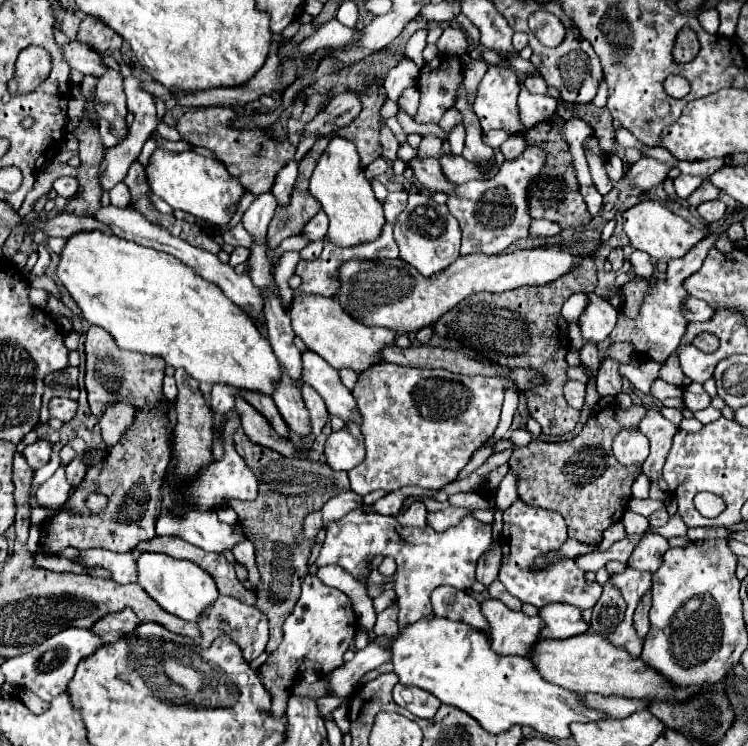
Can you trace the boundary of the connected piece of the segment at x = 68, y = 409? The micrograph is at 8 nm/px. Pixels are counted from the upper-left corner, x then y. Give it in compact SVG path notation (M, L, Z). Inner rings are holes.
M52 398L50 400L50 414L54 418L60 418L62 422L70 422L76 416L78 402L70 398Z

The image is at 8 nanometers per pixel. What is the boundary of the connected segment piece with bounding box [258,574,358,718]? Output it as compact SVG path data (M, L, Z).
M308 574L304 578L304 582L302 582L302 596L300 596L298 604L294 606L294 612L284 622L284 640L282 640L282 644L276 648L276 652L270 654L268 662L262 668L258 668L258 674L260 674L262 682L264 682L264 686L272 692L272 716L274 718L280 718L286 712L286 702L288 702L288 696L292 692L290 686L294 686L300 680L304 670L308 670L308 668L322 670L322 676L324 676L324 674L340 668L340 664L344 664L342 656L348 650L348 644L356 634L356 626L358 626L358 620L356 620L350 598L344 592L336 590L336 588L324 586L316 576Z

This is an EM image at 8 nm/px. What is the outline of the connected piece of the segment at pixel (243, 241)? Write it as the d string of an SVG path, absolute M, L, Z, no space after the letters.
M238 224L234 230L230 230L230 244L232 246L246 246L250 248L254 242L254 238L242 228L242 224Z

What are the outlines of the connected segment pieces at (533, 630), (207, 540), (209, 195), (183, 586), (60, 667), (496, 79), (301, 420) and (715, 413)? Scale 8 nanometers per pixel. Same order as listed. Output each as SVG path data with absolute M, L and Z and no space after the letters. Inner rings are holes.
M484 600L482 614L490 622L492 650L500 656L532 656L544 620L514 612L500 600Z
M164 512L156 522L156 536L180 536L188 544L194 544L206 552L224 554L246 538L232 526L220 522L216 512L188 512L176 516L174 512Z
M156 150L152 154L152 160L146 172L148 172L148 182L152 186L152 192L160 196L164 202L168 202L174 210L188 212L220 228L228 226L236 206L240 204L246 192L244 186L228 172L226 164L222 164L220 160L214 160L212 156L200 156L192 150L180 152L180 154Z
M142 552L138 558L138 584L170 614L186 620L196 622L200 612L216 602L218 588L208 572L188 560L174 560L168 554L156 552Z
M66 628L64 632L58 632L56 636L48 638L32 652L6 660L6 664L2 664L2 672L6 676L6 682L10 682L12 686L24 686L34 694L38 694L42 700L50 702L52 698L56 698L60 692L68 688L78 662L84 660L84 656L92 656L92 652L96 652L102 646L104 640L100 640L100 636L96 636L92 630Z
M504 66L488 68L472 106L484 132L500 128L510 134L520 134L526 130L524 124L520 124L516 104L518 92L518 76L514 74L514 70Z
M282 370L282 380L280 384L276 384L276 392L272 400L280 416L284 418L284 422L294 434L298 434L300 438L306 438L312 434L312 428L308 422L308 410L300 396L300 388L292 384L292 380L286 376L286 370Z
M708 406L708 408L704 408L704 410L694 412L694 418L696 418L696 420L700 420L702 424L710 424L710 422L718 420L720 416L722 416L722 414L720 414L720 410L716 410L714 406Z

